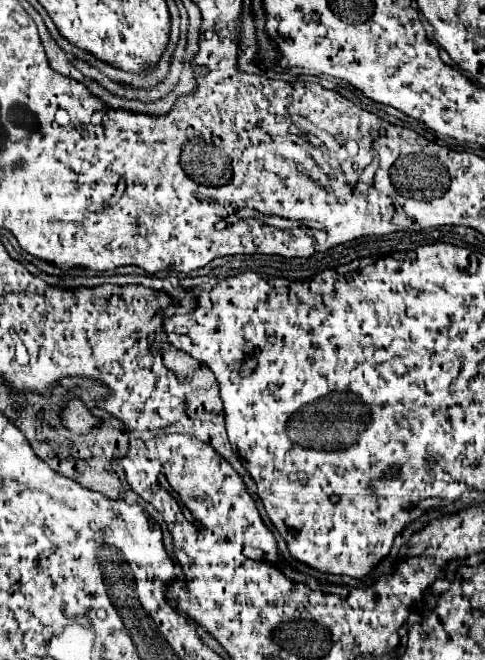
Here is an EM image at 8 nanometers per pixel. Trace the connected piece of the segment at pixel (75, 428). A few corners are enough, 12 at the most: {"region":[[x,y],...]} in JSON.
{"region":[[81,401],[63,411],[63,427],[85,435],[99,425]]}

